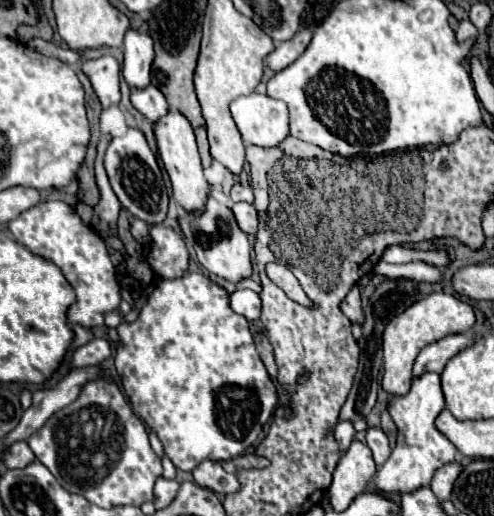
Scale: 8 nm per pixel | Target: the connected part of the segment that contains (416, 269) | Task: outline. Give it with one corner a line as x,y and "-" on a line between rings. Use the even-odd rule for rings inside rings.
380,261
374,267
374,273
384,277
412,277
416,281
428,281
428,283
442,281
442,273
424,261
406,263
406,265
390,265
386,261

